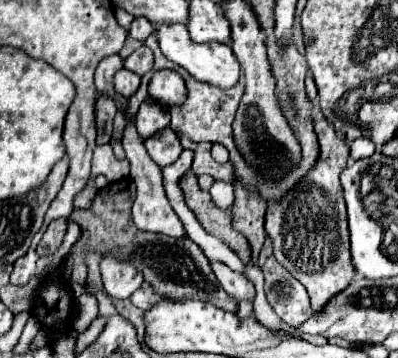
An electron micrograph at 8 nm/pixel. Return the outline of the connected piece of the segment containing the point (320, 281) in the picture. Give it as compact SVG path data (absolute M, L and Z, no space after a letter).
M318 107L312 111L314 133L318 137L320 155L316 165L300 183L280 201L270 201L266 211L266 235L272 239L274 257L284 265L308 291L312 309L320 311L336 293L352 283L356 269L352 265L348 245L348 219L340 173L348 163L348 145L340 139Z

